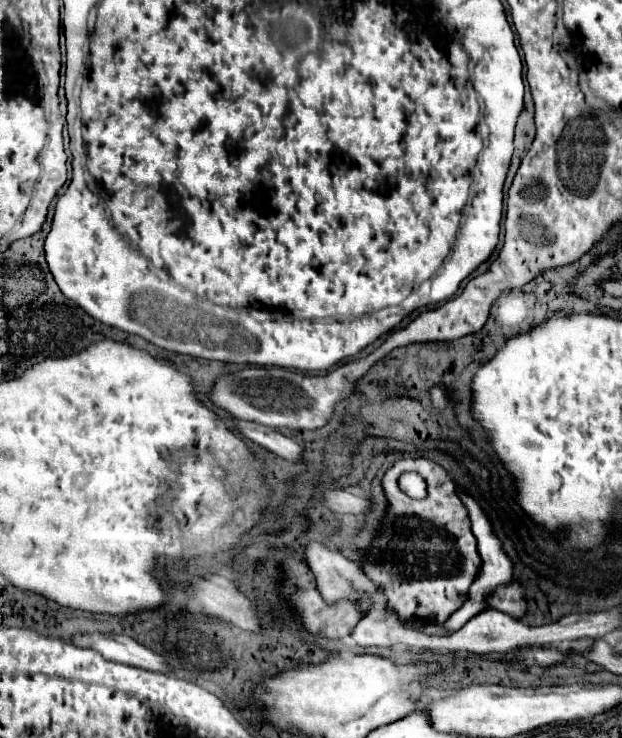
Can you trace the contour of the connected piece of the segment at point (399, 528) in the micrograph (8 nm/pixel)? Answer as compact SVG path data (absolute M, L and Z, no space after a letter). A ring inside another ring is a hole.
M423 455L395 461L383 475L381 485L389 507L371 547L361 555L361 571L387 595L387 607L403 623L427 619L433 625L441 625L469 599L469 589L481 569L469 513L457 497L449 473ZM405 471L415 471L427 481L425 499L411 499L397 487L397 479Z

